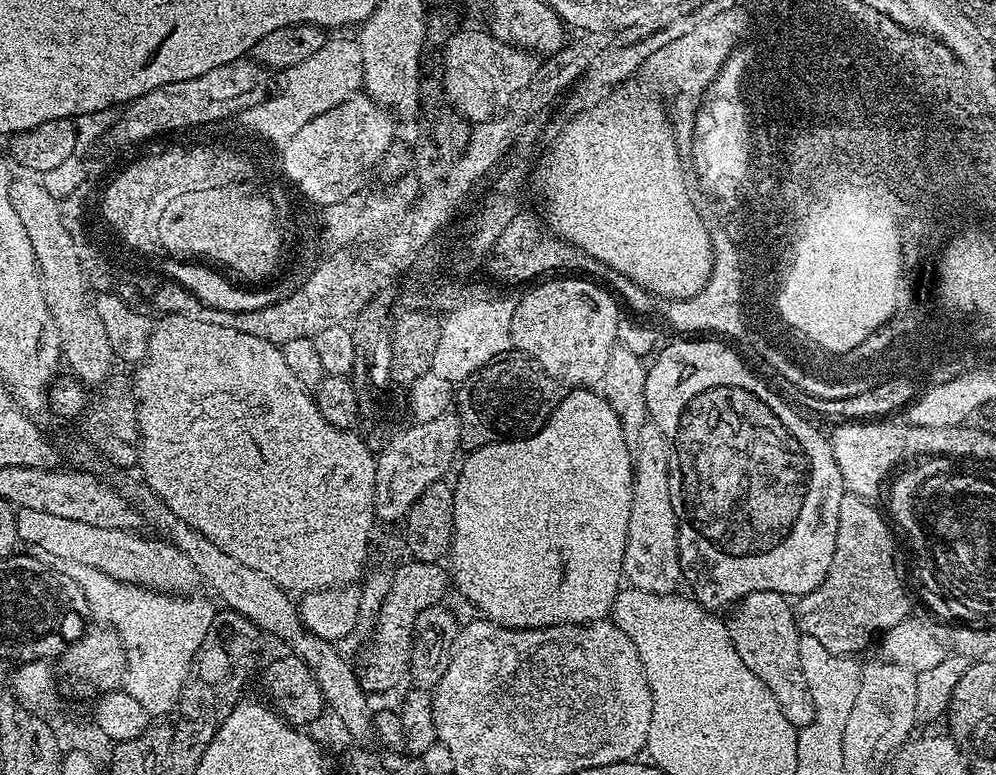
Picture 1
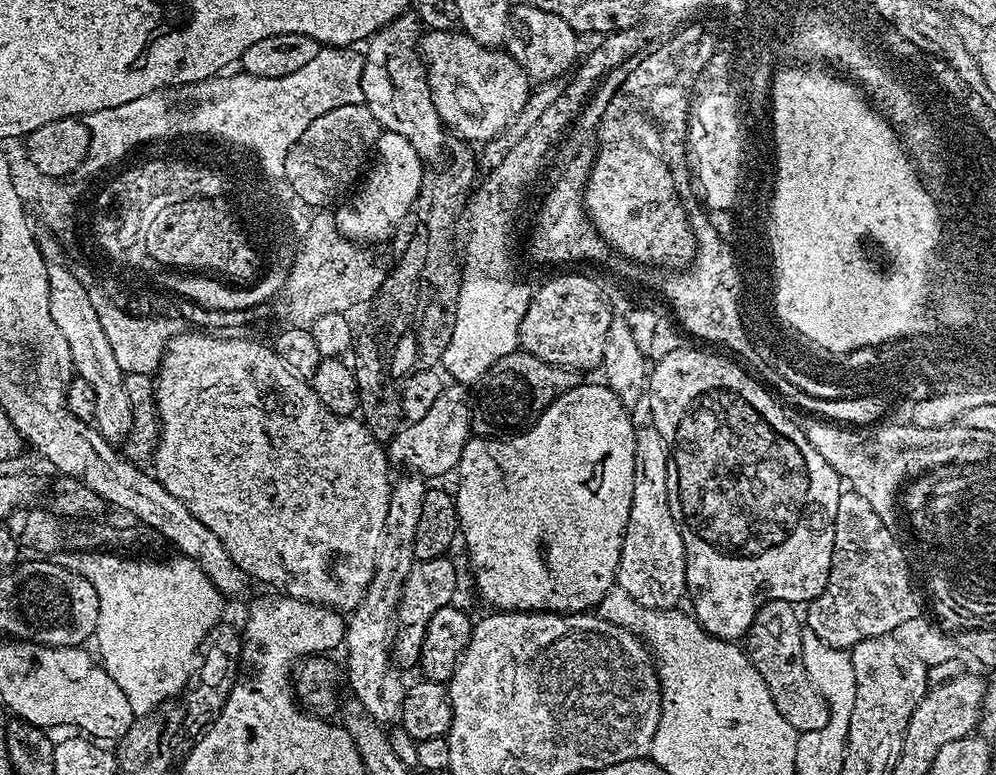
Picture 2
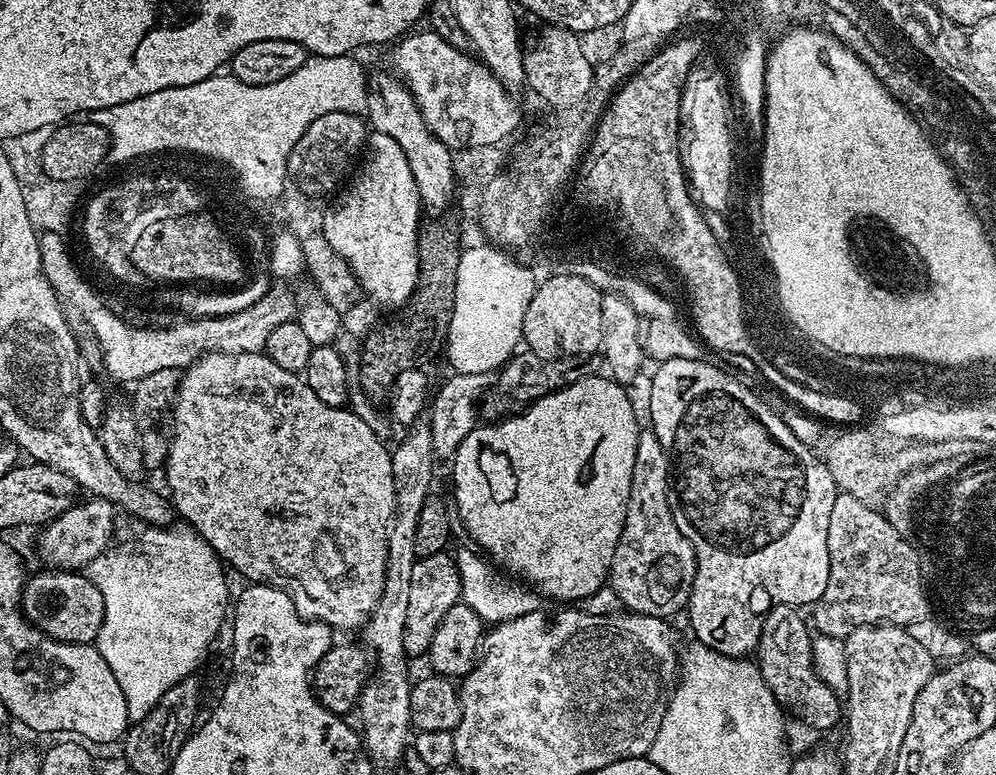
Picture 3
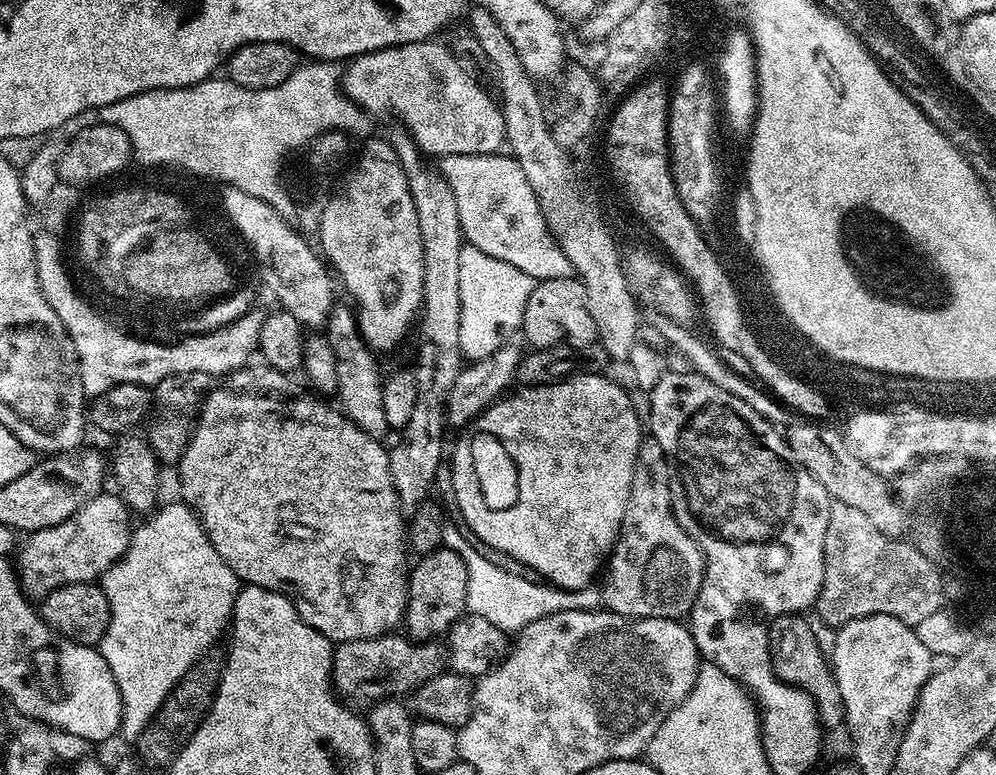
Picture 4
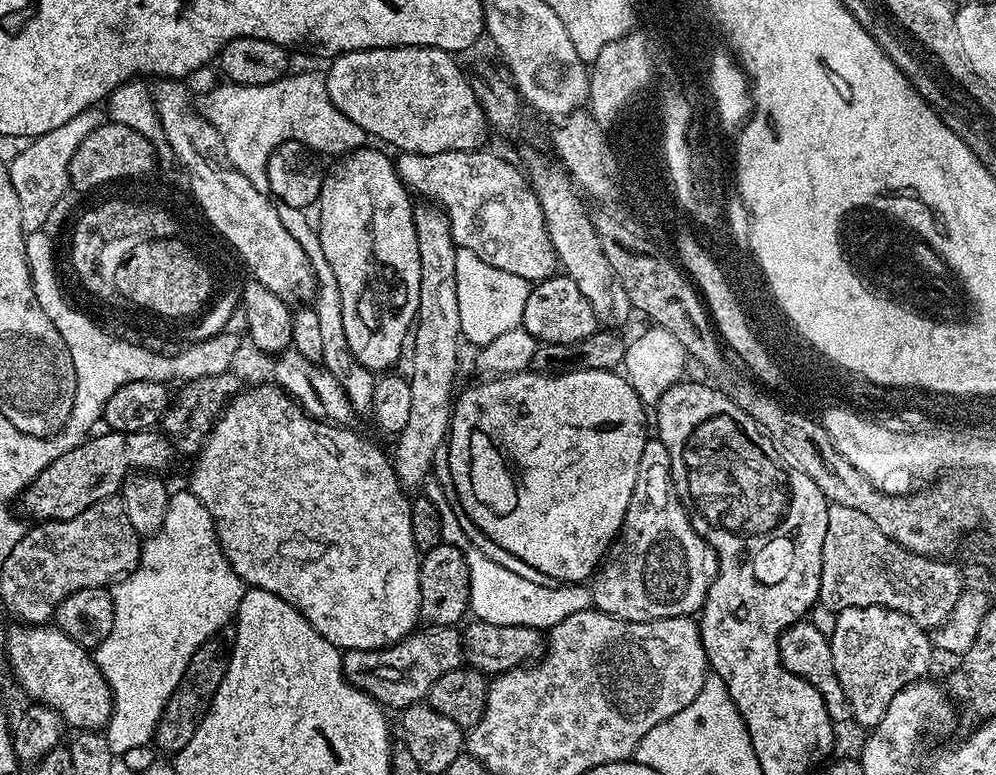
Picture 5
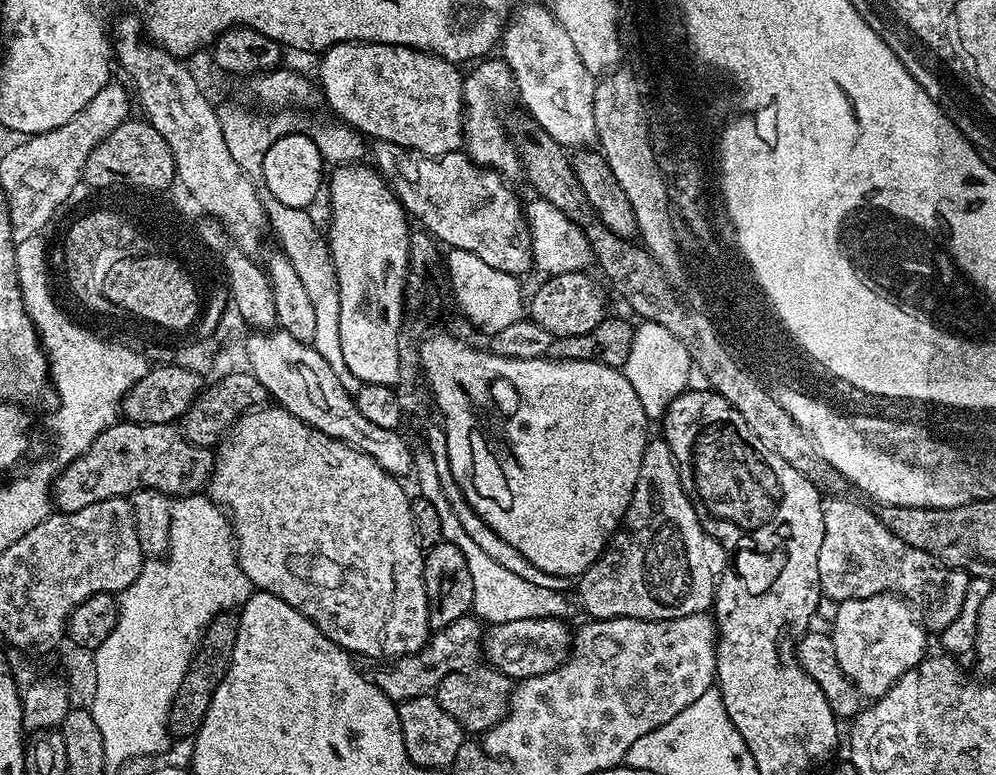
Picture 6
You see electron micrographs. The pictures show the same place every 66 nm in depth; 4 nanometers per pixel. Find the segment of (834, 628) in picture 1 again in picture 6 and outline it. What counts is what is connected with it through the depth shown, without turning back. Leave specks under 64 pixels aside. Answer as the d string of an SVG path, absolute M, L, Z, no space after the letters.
M844 498L829 499L824 505L822 550L818 550L821 593L839 602L891 592L912 605L929 633L944 632L958 618L958 610L962 610L970 579L967 572L933 563L902 542L866 505L840 499Z

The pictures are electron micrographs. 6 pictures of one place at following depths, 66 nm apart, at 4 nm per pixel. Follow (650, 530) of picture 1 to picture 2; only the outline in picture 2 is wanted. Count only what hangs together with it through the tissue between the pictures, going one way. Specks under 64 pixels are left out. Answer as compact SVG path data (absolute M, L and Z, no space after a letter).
M651 426L637 427L634 442L634 498L622 538L616 584L647 608L675 608L686 596L686 550L678 522L670 514L668 447Z

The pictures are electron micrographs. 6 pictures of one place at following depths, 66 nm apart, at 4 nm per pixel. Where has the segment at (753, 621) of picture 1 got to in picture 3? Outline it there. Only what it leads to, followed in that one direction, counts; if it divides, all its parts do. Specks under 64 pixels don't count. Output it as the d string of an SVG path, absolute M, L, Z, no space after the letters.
M773 604L768 609L760 625L760 645L756 647L754 663L781 709L792 711L816 732L828 732L839 720L841 723L842 702L826 682L817 678L810 650L810 624L796 612L799 611L791 604Z

